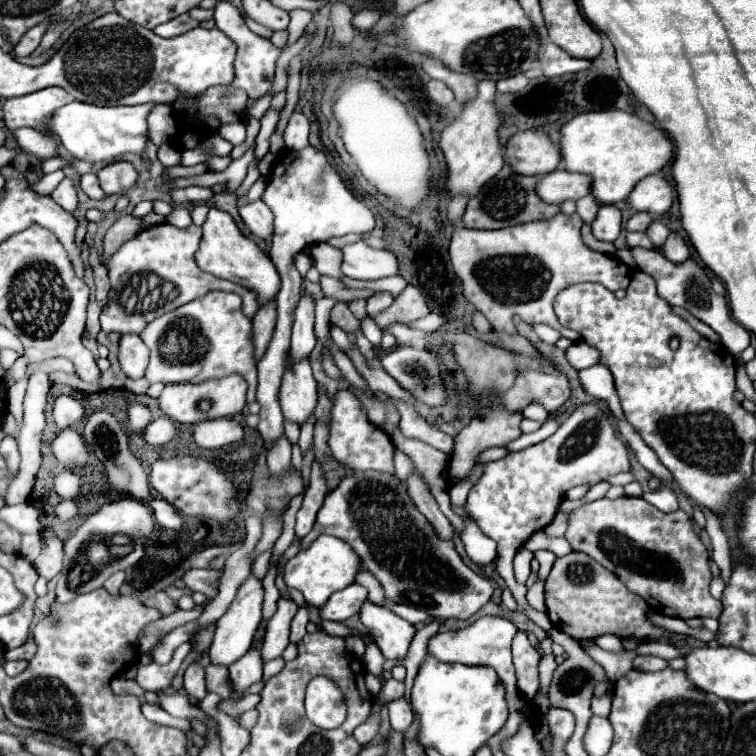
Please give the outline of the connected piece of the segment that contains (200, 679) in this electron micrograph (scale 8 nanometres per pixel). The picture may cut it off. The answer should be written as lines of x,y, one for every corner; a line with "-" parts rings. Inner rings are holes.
199,661
191,663
185,669
185,689
187,693
203,699
207,695
207,683
205,683
205,669

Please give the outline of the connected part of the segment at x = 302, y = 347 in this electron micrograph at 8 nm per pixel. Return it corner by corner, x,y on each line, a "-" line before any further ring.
303,295
297,309
295,309
295,321
293,321
293,335
291,335
291,357
309,357
313,347
317,345
315,333
313,333
313,315
315,313
315,297

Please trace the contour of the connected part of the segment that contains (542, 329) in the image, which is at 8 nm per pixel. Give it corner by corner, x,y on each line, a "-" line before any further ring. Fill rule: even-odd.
535,325
533,329
535,329
535,333
539,335
539,339
545,341
545,343
555,343
555,341
561,337
561,333
557,333
555,329
551,329
551,327
547,327
547,325

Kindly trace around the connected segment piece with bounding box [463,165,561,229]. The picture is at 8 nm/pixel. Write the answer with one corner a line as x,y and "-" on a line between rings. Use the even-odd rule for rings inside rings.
507,165
499,171
495,179
491,179
487,185
483,185
481,193
475,195
467,203
467,211
463,215
463,225
469,229
505,229
529,221
541,221
551,219
561,209
557,205
547,205
535,195
535,183
539,177
523,177
515,175

